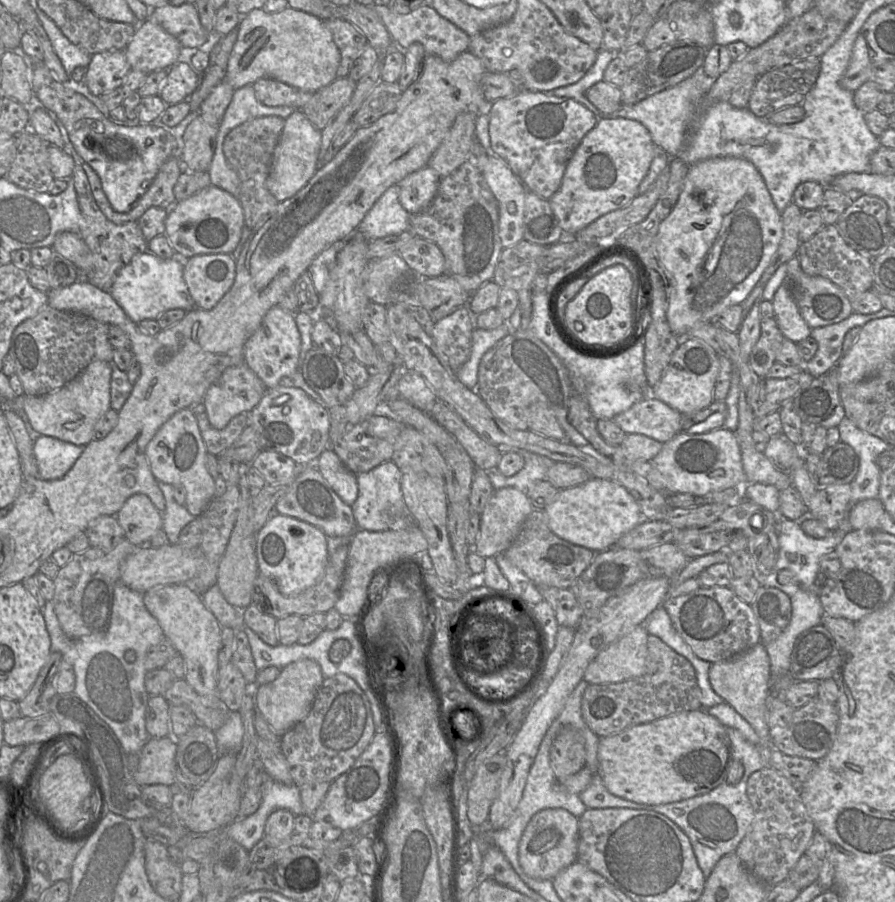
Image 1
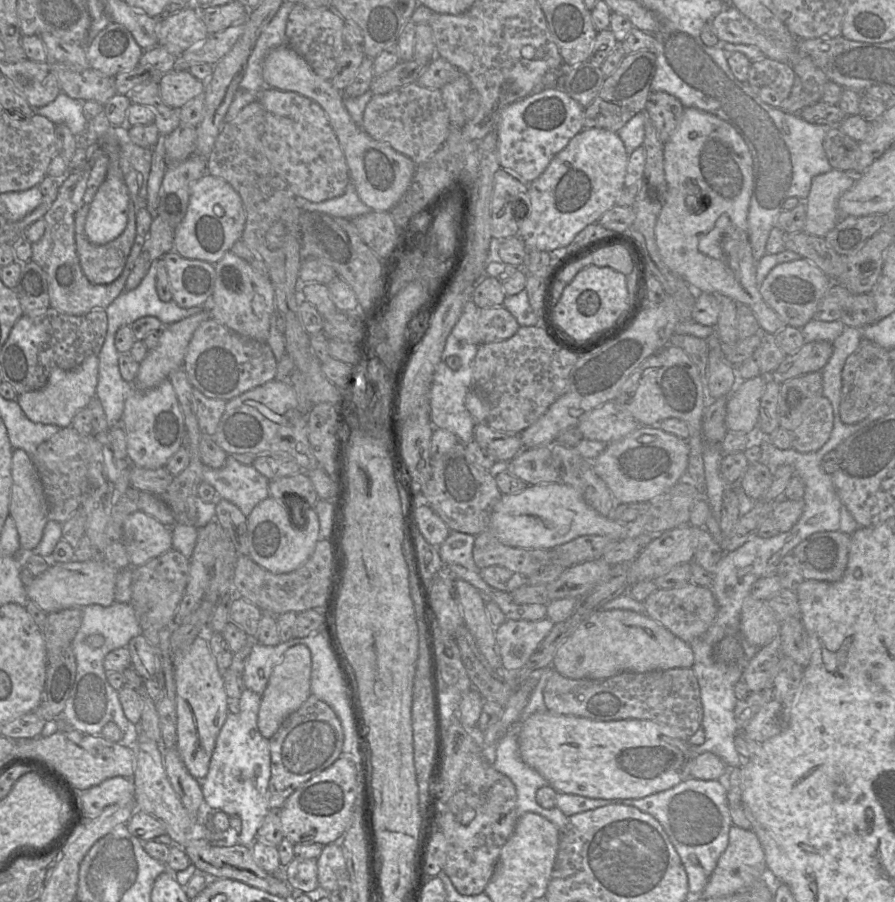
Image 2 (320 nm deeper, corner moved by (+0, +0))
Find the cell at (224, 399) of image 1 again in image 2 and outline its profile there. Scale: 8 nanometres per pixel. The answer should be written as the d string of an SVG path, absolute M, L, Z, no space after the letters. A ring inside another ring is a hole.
M210 317L194 331L183 367L192 386L202 394L228 401L274 380L277 361L266 342L244 337Z

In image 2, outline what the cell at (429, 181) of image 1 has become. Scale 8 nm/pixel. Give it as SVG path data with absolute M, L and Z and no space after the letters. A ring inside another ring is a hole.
M288 45L271 50L263 62L262 77L267 87L293 91L316 101L325 111L339 141L360 200L374 211L390 211L408 190L416 170L416 164L389 144L377 141L356 125L347 111L343 94L330 80L317 75L308 63Z

